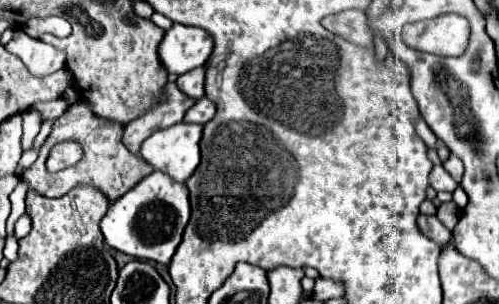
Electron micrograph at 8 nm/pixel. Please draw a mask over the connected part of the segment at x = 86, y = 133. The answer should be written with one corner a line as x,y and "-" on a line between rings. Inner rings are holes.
77,101
75,105
71,105
71,109
65,115
61,115
55,121
37,161
23,173
23,177
29,183
29,189
37,191
43,197
63,197
67,191
71,191
77,185
93,185
99,191
103,191
111,203
117,201
123,193
127,193
133,185
137,185
143,177
147,177
153,171
153,167
143,157
131,155
125,149
125,145
121,143
121,135
123,135
123,125
93,115
93,111
89,111
87,103
-
69,139
77,139
81,143
81,147
85,151
83,159
77,165
63,169
61,173
47,173
45,161
49,157
51,147
61,141
69,141

